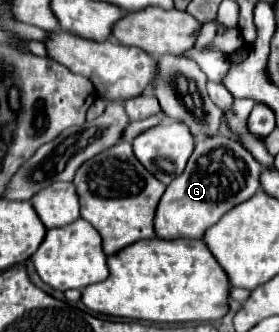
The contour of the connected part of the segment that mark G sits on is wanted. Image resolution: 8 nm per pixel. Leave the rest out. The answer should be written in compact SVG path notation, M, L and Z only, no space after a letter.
M216 136L216 138L204 138L196 142L196 148L188 160L186 170L166 188L158 210L156 210L156 218L154 218L154 230L158 238L164 240L178 240L178 238L204 238L204 232L214 226L226 212L230 212L230 208L246 202L248 198L252 198L258 190L260 190L260 174L262 174L262 166L258 164L258 160L242 146L240 140L228 138L228 136Z

